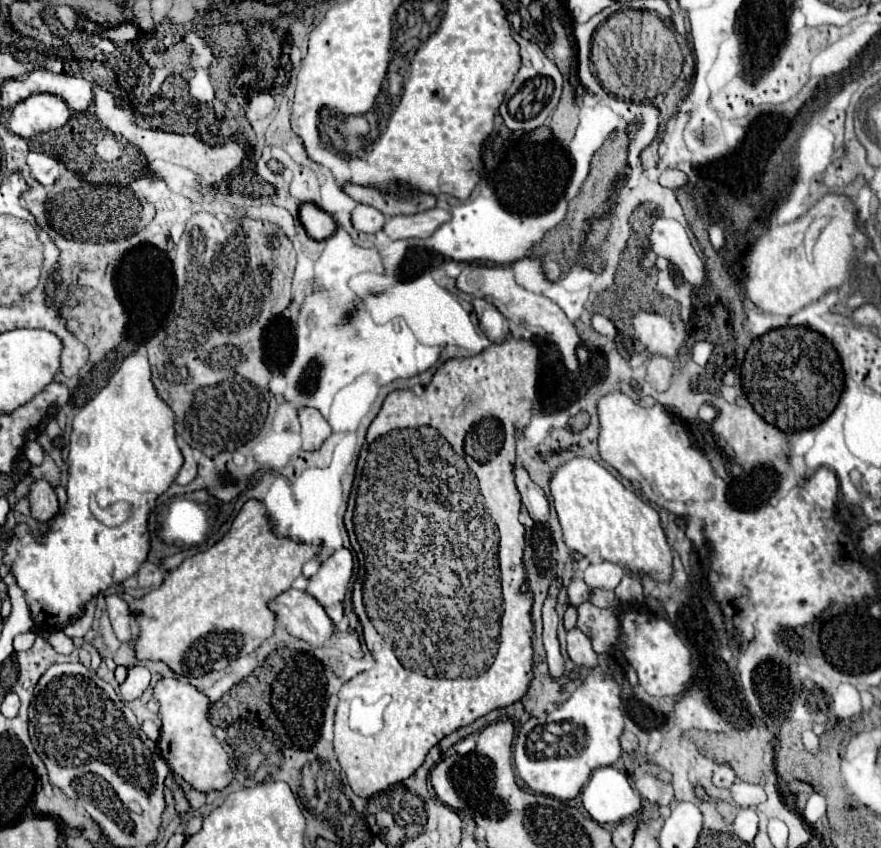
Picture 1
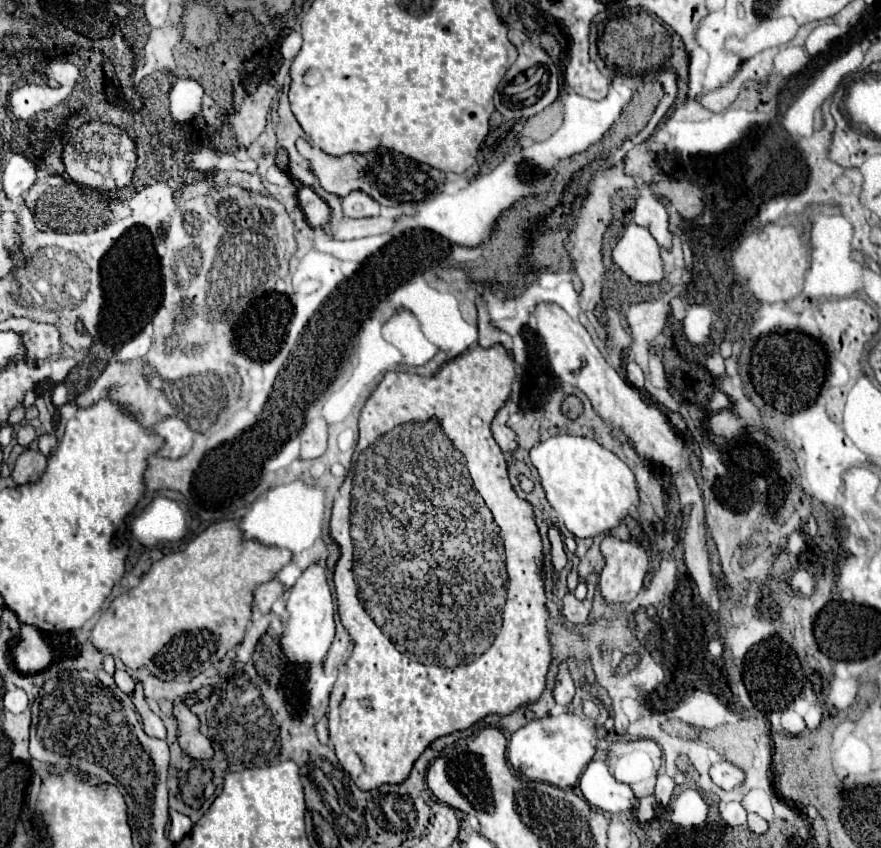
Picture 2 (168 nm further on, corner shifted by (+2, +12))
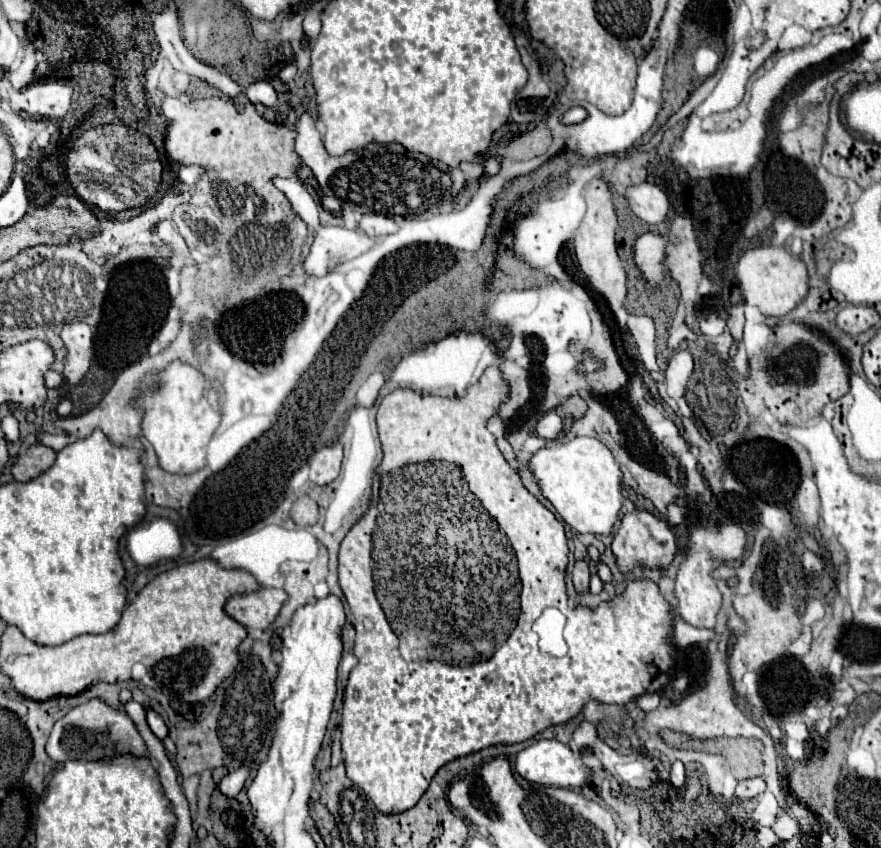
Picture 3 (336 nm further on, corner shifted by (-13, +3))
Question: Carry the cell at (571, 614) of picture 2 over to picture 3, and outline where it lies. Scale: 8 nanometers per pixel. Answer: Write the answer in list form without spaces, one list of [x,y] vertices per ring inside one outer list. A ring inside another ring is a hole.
[[[578,561],[576,567],[574,567],[574,587],[580,595],[588,593],[588,579],[590,579],[590,571],[588,571],[588,563],[586,561]]]

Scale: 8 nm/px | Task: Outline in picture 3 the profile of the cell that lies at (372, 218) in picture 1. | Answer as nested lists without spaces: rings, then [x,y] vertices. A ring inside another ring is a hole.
[[[364,215],[362,221],[360,221],[360,229],[366,235],[376,237],[376,235],[394,233],[396,231],[396,223],[390,217],[384,217],[384,215]]]

